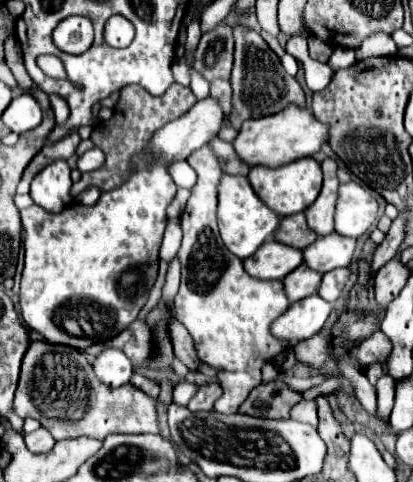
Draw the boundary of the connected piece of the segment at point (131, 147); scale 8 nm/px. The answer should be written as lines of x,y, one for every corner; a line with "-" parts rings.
131,84
127,88
121,90
121,96
119,96
119,102
115,106
115,112
113,112
113,118
109,120
109,128
107,128
107,122
99,122
95,128
93,128
93,134
91,134
91,140
95,146
99,146
103,152
105,152
105,164
103,168
95,170
95,172
89,172
89,174
83,174
81,180
77,184
73,184
71,188
71,196
77,198
85,188
89,186
99,186
103,192
105,190
111,190
111,188
117,188
119,184
123,184
131,172
131,156
145,150
147,146
147,140
153,136
153,132
157,128
161,128
163,124
183,116
185,112
189,112
189,108
197,102
195,94
191,92
191,88
185,88
181,84
177,84
175,88
169,88
163,96
155,98
151,96
143,86
137,86
137,84

